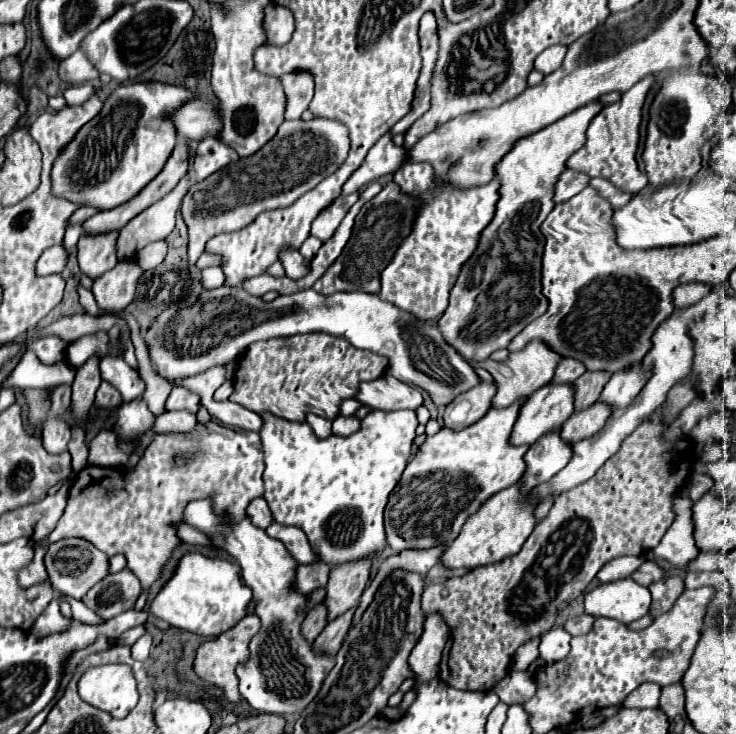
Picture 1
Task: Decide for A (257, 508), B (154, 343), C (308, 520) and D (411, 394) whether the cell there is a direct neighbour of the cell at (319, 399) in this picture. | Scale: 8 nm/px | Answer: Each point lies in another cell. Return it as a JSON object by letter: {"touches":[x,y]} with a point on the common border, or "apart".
{"A":"apart","B":{"touches":[323,332]},"C":{"touches":[281,417]},"D":{"touches":[367,381]}}

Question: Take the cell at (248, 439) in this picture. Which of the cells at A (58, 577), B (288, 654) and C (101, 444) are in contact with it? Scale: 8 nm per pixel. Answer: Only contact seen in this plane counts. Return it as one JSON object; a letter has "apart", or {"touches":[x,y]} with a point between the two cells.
{"A":{"touches":[85,540]},"B":{"touches":[213,508]},"C":{"touches":[104,467]}}

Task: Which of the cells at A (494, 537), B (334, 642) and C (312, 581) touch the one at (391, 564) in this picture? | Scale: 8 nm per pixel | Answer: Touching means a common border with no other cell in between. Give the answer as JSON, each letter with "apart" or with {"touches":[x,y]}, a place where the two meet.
{"A":{"touches":[442,553]},"B":{"touches":[352,617]},"C":"apart"}

